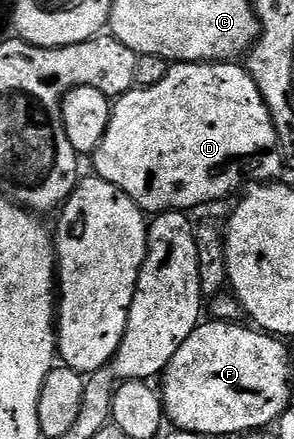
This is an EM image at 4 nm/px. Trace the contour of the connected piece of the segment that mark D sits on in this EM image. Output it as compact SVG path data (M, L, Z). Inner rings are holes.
M177 62L169 65L166 77L159 84L154 84L154 88L133 88L121 94L115 99L110 116L110 124L106 128L106 136L98 144L96 153L91 155L90 162L96 165L95 177L106 180L114 184L130 200L134 200L140 205L140 209L149 215L164 214L167 210L179 210L181 212L192 212L195 206L204 206L207 202L220 202L223 198L228 198L240 186L240 162L249 158L256 162L259 158L264 158L268 153L277 149L276 129L274 120L266 108L266 100L262 100L262 92L258 92L258 84L248 75L247 69L243 65L231 62Z

